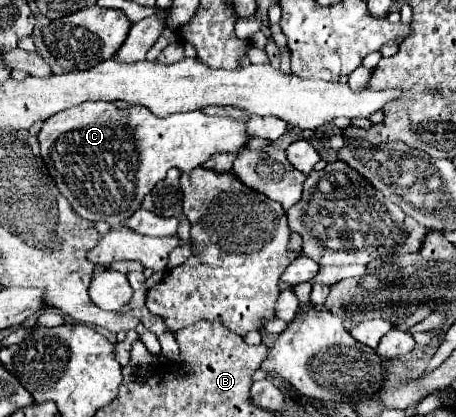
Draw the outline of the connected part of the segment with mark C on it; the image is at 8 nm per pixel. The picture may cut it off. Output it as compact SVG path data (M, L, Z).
M83 102L75 108L63 110L51 116L39 132L45 166L49 168L49 174L53 176L61 194L71 202L73 210L85 220L103 220L111 226L125 224L127 218L141 206L143 196L149 194L153 186L165 178L169 168L189 172L207 162L213 154L237 154L239 150L247 148L249 140L247 120L243 118L205 116L200 110L157 118L143 106L117 108L109 106L107 102Z

